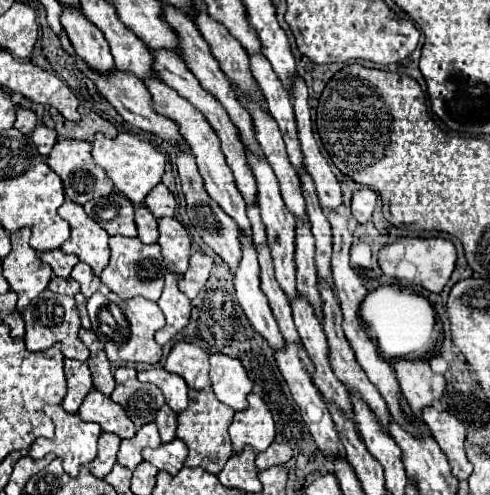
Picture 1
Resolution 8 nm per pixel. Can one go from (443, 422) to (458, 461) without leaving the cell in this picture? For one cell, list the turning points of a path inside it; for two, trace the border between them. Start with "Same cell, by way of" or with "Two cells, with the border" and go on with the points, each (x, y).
Same cell, by way of (453, 440)

